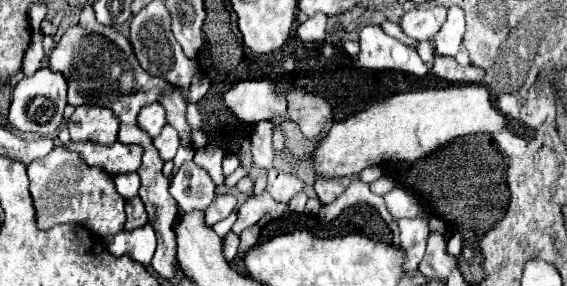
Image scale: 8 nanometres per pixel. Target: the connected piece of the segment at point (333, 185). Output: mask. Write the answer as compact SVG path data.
M354 176L352 178L334 178L334 180L316 180L314 182L314 190L318 194L318 198L322 200L322 204L330 204L334 202L344 190L348 184L354 182Z

